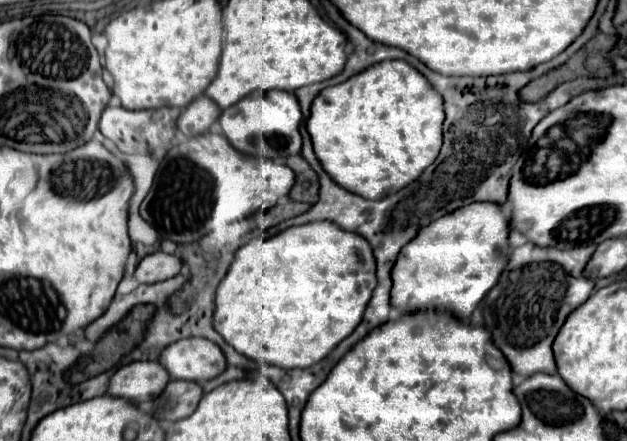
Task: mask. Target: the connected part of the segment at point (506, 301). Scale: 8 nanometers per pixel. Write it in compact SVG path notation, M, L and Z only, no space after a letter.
M534 244L518 246L510 252L508 264L500 274L496 286L482 300L484 328L492 334L494 346L506 356L514 374L528 378L536 372L556 374L556 364L552 356L552 342L562 328L570 312L574 312L592 292L594 282L582 276L582 270L596 248L574 248L570 252L554 252L554 248L534 248Z

